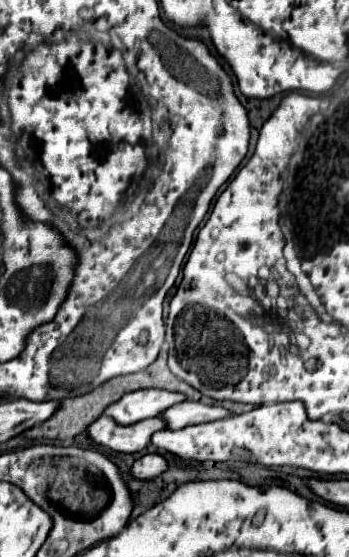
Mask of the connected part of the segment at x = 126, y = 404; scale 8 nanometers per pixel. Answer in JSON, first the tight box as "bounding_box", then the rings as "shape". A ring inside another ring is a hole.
{"bounding_box":[104,390,186,424],"shape":[[[136,390],[130,394],[124,394],[118,402],[110,404],[104,410],[104,416],[110,416],[118,424],[134,424],[152,416],[158,416],[162,410],[170,408],[172,404],[178,404],[186,398],[182,394],[174,394],[168,390]]]}

